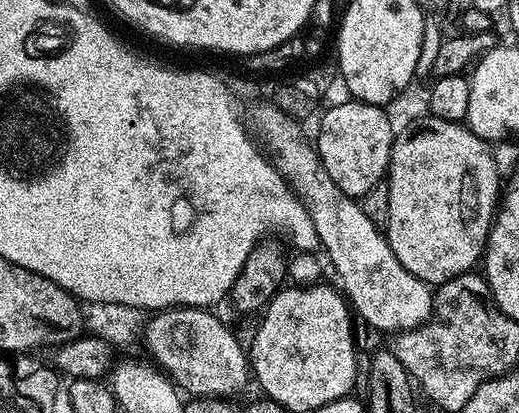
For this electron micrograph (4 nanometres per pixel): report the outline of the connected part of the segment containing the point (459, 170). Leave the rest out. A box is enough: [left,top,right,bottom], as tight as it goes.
[385,113,501,285]

